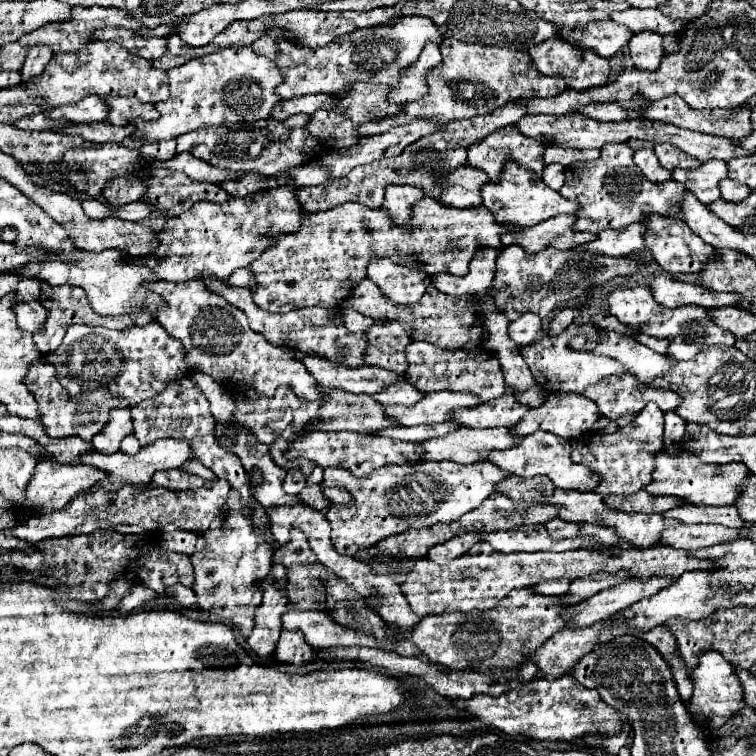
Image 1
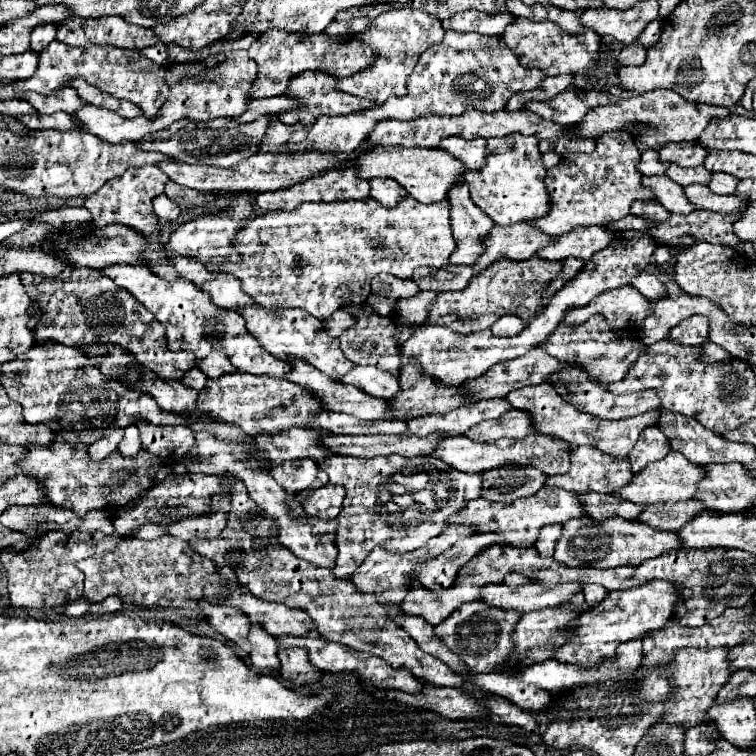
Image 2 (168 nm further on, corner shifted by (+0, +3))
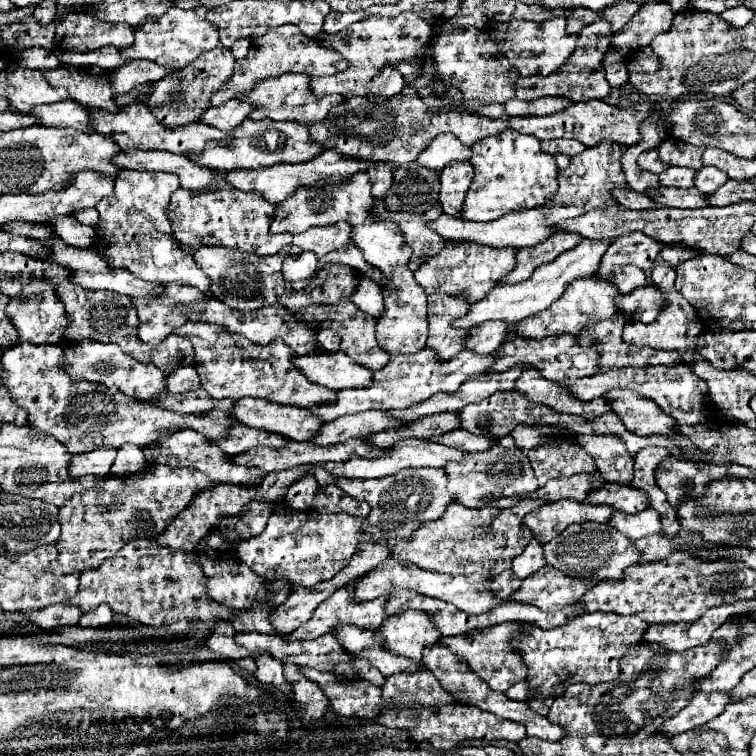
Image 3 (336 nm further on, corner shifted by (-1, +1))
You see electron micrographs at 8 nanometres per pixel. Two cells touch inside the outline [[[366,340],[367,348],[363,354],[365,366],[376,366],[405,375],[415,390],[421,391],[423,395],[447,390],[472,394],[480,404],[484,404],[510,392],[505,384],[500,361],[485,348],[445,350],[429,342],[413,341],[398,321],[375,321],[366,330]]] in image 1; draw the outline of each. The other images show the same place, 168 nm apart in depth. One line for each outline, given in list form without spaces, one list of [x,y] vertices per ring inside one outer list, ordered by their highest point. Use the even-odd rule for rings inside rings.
[[[375,321],[366,330],[367,348],[364,365],[376,366],[391,373],[405,375],[408,366],[406,348],[412,337],[398,321]]]
[[[411,340],[405,352],[408,361],[405,377],[423,395],[447,390],[472,394],[480,404],[484,404],[510,392],[505,384],[500,361],[485,348],[445,350],[429,342]]]

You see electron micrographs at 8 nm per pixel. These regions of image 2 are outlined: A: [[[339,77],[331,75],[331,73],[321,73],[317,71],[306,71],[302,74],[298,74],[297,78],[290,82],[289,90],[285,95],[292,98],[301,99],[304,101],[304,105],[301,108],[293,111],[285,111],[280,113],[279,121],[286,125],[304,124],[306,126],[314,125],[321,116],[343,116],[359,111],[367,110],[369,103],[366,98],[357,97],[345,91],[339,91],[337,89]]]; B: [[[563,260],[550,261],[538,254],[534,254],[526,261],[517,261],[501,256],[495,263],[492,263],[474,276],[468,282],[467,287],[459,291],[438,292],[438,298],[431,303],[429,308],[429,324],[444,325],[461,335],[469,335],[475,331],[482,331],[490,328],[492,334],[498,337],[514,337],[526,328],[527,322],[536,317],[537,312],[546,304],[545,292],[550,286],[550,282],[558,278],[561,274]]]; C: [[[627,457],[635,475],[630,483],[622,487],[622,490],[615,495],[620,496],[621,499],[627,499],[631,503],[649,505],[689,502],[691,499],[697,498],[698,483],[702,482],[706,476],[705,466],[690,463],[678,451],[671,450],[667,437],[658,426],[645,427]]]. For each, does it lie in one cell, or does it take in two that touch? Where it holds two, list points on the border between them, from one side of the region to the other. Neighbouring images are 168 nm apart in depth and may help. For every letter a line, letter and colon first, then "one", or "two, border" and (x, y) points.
A: one
B: two, border (526, 322), (514, 314), (503, 314), (488, 327)
C: two, border (670, 449), (664, 457), (648, 462), (634, 473)

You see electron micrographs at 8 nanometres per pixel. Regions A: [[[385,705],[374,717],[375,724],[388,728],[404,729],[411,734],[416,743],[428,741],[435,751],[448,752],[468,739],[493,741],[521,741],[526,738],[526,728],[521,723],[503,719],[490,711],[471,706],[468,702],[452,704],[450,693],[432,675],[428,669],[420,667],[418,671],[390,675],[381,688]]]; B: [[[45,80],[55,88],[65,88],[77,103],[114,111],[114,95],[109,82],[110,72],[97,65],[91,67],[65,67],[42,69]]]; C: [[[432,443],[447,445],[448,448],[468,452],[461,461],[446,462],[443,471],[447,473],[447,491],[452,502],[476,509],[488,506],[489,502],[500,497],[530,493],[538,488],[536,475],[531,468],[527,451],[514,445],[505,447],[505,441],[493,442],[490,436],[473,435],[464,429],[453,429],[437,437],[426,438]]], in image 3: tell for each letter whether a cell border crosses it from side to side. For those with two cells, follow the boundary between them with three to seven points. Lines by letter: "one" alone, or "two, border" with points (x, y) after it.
A: one
B: one
C: two, border (493, 444), (483, 450), (468, 452)

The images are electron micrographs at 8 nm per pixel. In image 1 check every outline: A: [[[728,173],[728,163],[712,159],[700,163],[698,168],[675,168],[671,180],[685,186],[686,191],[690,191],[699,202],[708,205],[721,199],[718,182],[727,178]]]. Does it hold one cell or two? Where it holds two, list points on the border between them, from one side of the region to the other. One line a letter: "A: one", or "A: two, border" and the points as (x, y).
A: one

